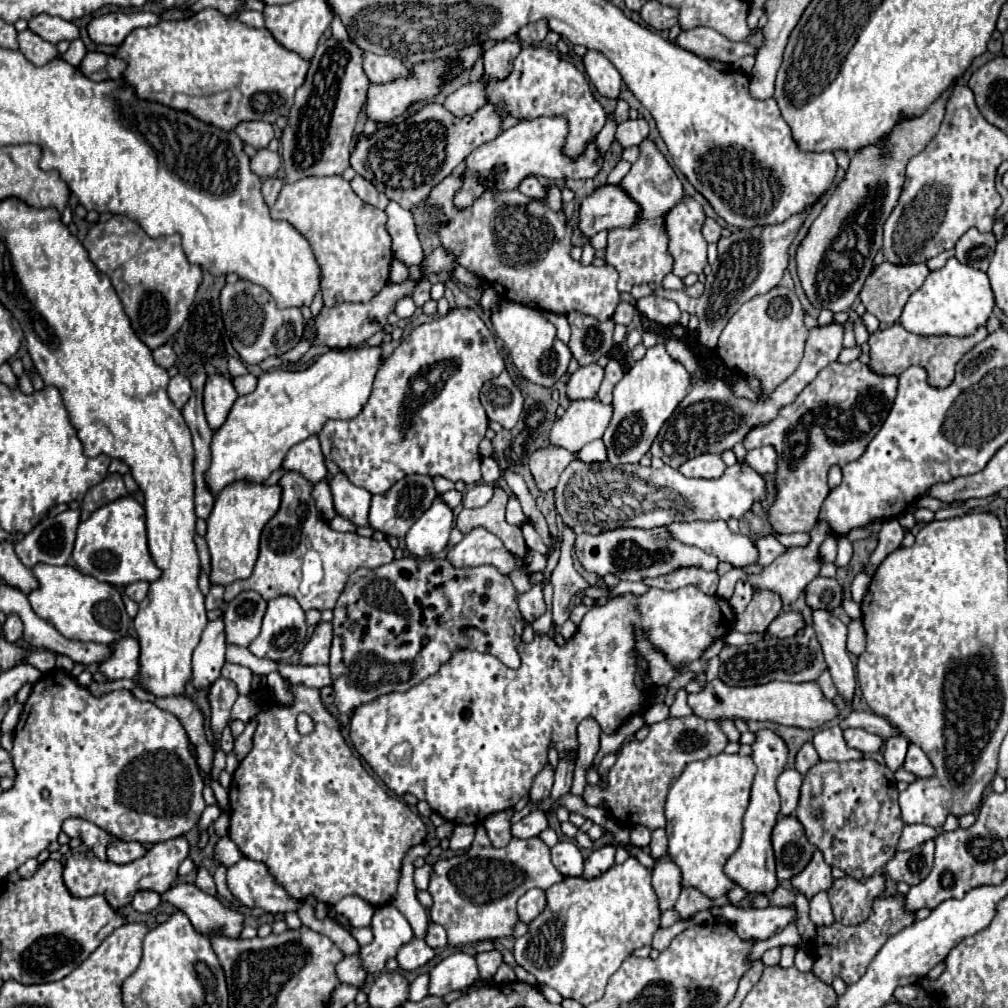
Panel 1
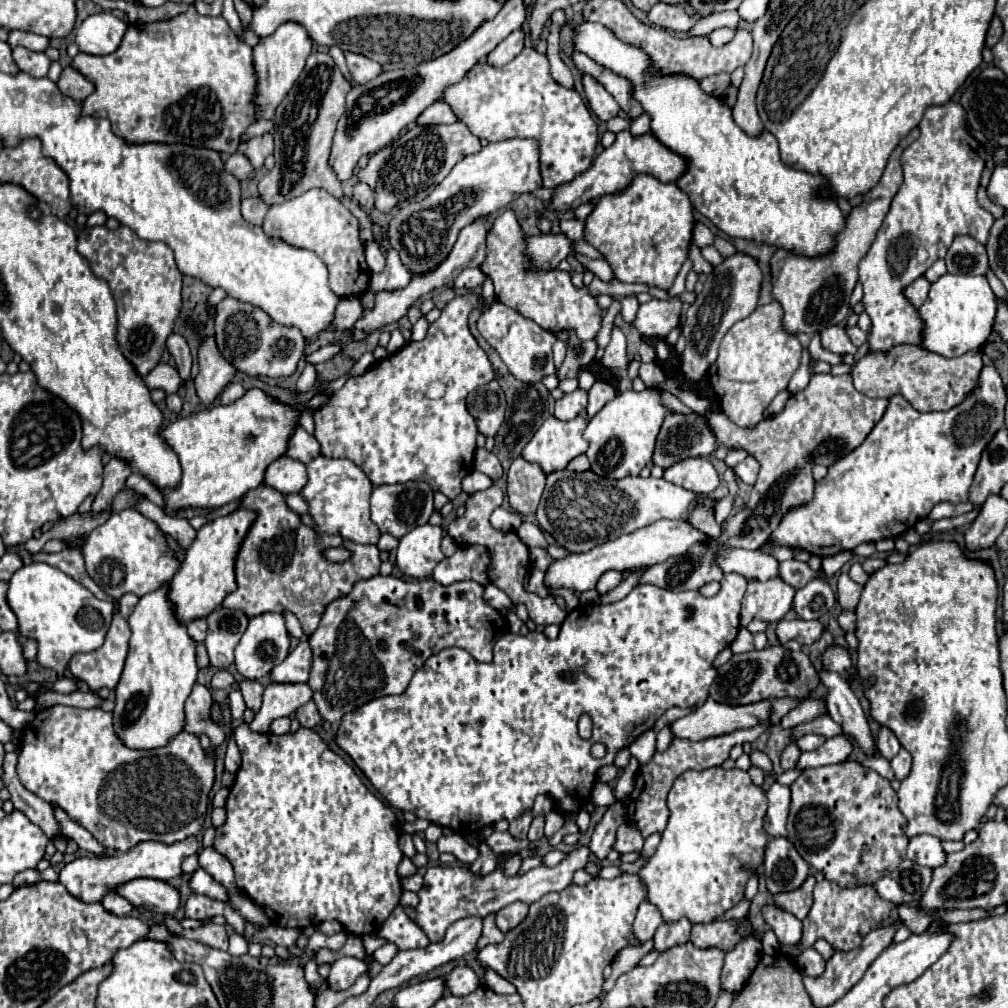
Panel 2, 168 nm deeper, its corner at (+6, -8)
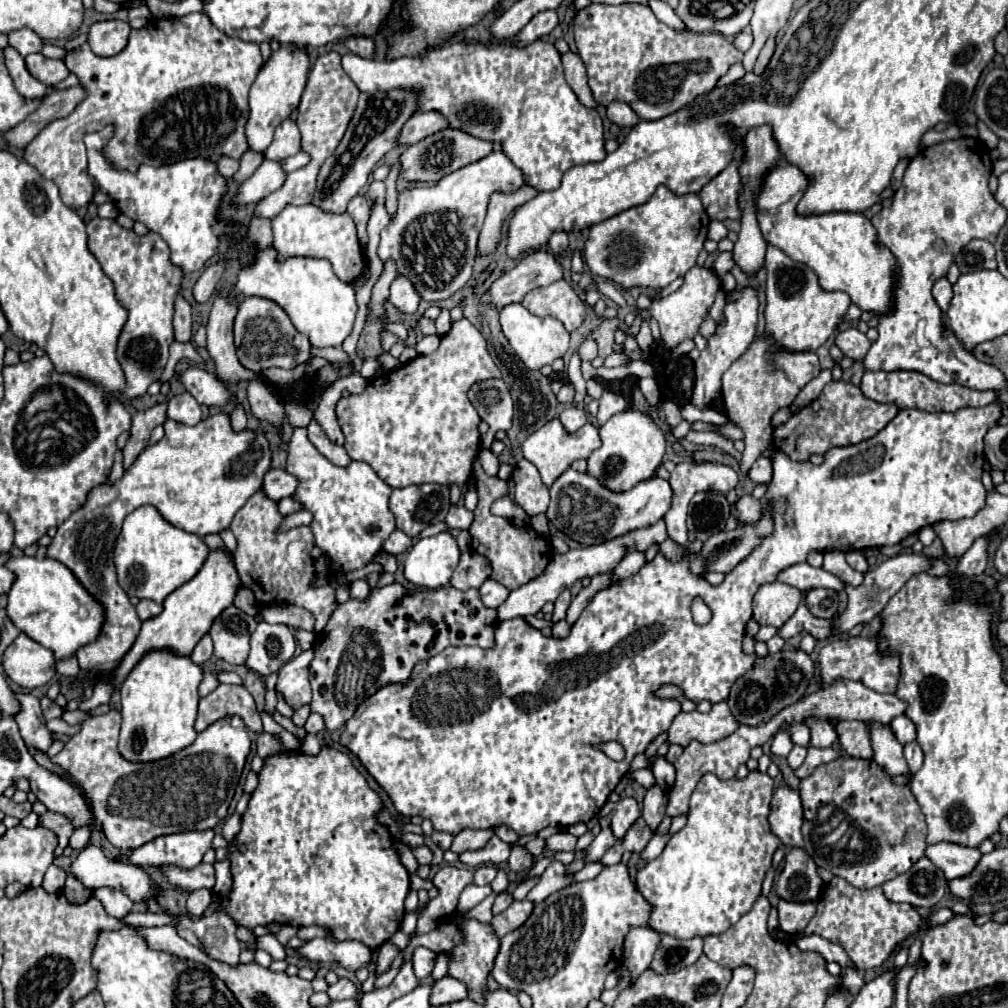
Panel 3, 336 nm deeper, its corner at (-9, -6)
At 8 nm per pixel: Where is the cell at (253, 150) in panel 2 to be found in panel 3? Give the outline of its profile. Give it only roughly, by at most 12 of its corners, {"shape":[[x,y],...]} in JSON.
{"shape":[[284,120],[264,152],[266,160],[284,160],[300,152],[294,120]]}

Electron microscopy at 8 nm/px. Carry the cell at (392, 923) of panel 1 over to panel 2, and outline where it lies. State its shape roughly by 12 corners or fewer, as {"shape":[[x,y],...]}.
{"shape":[[339,958],[327,976],[331,990],[347,990],[367,964]]}

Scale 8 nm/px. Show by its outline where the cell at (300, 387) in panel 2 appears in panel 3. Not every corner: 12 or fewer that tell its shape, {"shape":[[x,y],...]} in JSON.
{"shape":[[294,428],[286,470],[338,574],[396,530],[392,488],[366,462],[340,468]]}

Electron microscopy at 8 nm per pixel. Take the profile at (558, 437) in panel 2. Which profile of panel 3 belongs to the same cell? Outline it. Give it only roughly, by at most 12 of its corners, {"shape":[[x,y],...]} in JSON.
{"shape":[[558,418],[522,444],[546,486],[600,448],[598,428]]}

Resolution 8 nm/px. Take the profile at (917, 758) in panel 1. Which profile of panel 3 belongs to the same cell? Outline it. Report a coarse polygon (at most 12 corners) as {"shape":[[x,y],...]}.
{"shape":[[918,742],[904,746],[910,774],[922,768],[922,748]]}

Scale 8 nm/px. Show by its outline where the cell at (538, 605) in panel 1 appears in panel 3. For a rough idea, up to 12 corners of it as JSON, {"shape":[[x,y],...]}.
{"shape":[[492,578],[480,586],[484,606],[498,608],[510,590]]}

